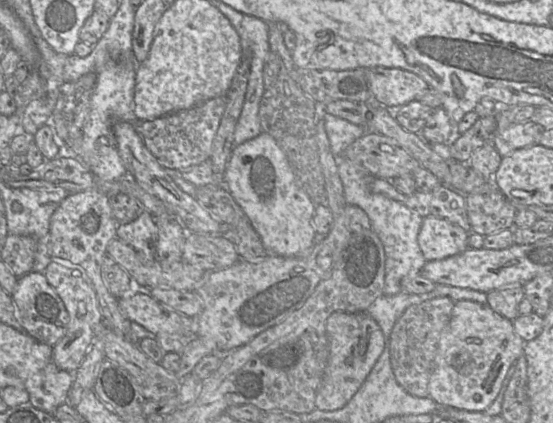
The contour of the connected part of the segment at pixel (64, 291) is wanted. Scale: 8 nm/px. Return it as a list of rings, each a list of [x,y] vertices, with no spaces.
[[[53,259],[43,274],[62,300],[69,317],[66,334],[52,346],[52,359],[58,368],[75,372],[93,341],[109,328],[103,324],[96,294],[80,266],[63,259]]]

